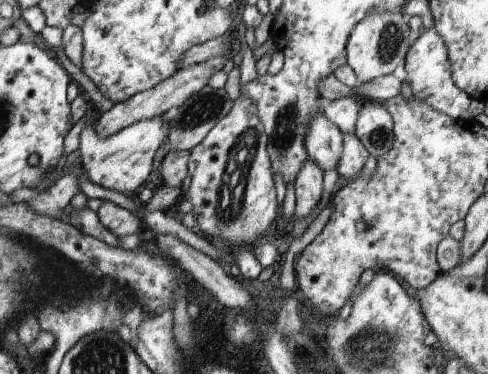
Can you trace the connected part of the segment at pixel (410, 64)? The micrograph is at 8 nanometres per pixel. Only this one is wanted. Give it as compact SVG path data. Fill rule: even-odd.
M434 27L421 30L414 36L414 43L411 43L404 61L406 81L417 99L455 120L471 119L468 110L471 98L453 82L445 41Z

